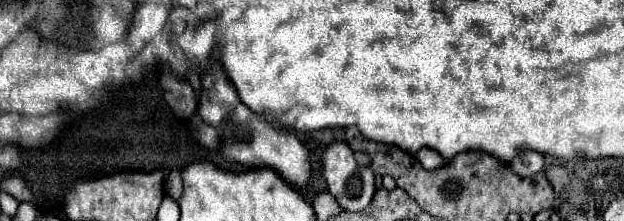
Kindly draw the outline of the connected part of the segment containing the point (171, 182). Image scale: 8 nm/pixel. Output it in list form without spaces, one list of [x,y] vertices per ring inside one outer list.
[[[172,171],[168,175],[168,181],[166,181],[166,193],[174,199],[180,199],[182,197],[182,173],[180,171]]]

